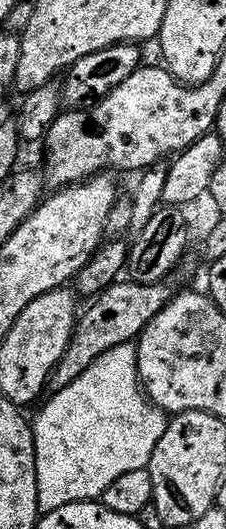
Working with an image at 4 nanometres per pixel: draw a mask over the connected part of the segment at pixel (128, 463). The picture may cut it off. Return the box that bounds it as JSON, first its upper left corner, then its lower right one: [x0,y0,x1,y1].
[33,348,160,513]

